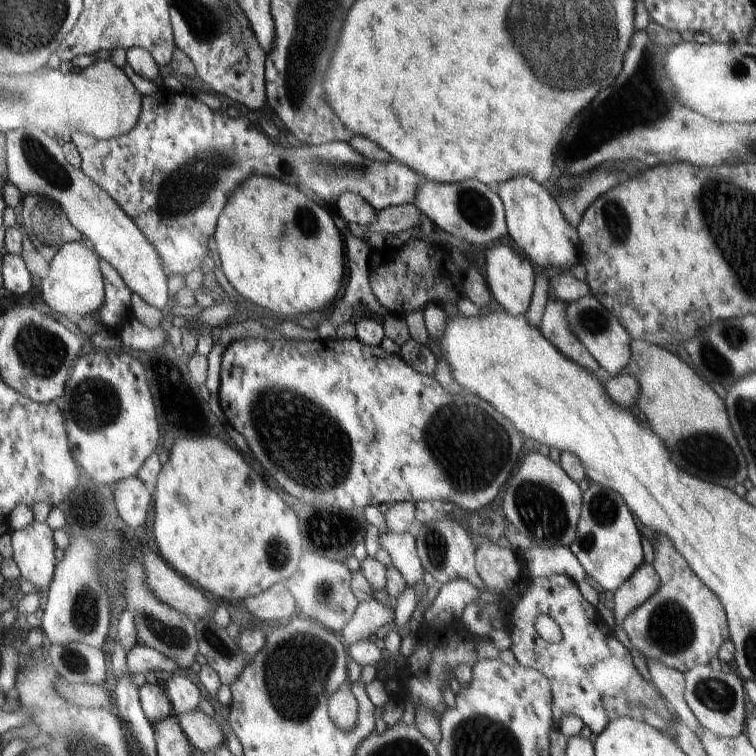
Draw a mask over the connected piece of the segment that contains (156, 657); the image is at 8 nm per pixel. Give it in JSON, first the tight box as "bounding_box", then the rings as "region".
{"bounding_box":[127,644,183,674],"region":[[[138,644],[127,653],[127,668],[132,674],[145,674],[147,672],[179,672],[183,674],[183,670],[179,669],[170,658],[156,652],[154,648],[142,644]]]}

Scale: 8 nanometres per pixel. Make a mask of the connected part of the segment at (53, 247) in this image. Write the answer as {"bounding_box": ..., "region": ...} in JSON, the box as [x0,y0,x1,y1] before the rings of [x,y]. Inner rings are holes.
{"bounding_box":[19,196,84,262],"region":[[[22,196],[19,208],[30,242],[48,262],[63,244],[84,240],[83,234],[70,224],[62,206],[46,196]]]}

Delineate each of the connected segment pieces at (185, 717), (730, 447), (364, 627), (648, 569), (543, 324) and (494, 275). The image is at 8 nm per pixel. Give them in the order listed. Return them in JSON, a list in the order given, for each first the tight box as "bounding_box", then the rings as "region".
[{"bounding_box":[175,710,226,752],"region":[[[201,710],[188,714],[175,714],[186,738],[198,750],[210,752],[226,742],[220,724]]]},{"bounding_box":[623,339,748,488],"region":[[[631,339],[630,360],[623,369],[640,384],[636,405],[644,414],[650,430],[666,442],[674,462],[702,480],[714,480],[724,488],[734,488],[748,478],[744,454],[736,442],[725,402],[685,359],[661,346],[642,339]]]},{"bounding_box":[340,597,395,646],"region":[[[374,597],[368,602],[359,602],[354,618],[344,626],[340,632],[341,641],[350,646],[353,642],[359,640],[367,640],[380,626],[386,626],[390,622],[394,623],[395,599],[390,599],[390,606],[382,606],[382,604]]]},{"bounding_box":[613,563,660,624],"region":[[[642,563],[642,566],[614,591],[613,613],[617,624],[621,624],[630,612],[642,606],[650,596],[654,596],[658,588],[660,588],[658,573],[650,563]]]},{"bounding_box":[538,298,610,382],"region":[[[548,298],[544,314],[542,316],[538,330],[542,332],[544,338],[554,344],[566,358],[570,358],[574,364],[586,368],[588,372],[596,375],[602,382],[610,374],[606,372],[588,350],[586,346],[574,336],[570,328],[570,323],[566,320],[566,303],[560,300]]]},{"bounding_box":[485,243,535,315],"region":[[[501,243],[492,248],[489,247],[485,260],[487,285],[494,298],[511,315],[524,315],[530,306],[535,279],[530,260],[523,254],[516,252],[512,246]]]}]

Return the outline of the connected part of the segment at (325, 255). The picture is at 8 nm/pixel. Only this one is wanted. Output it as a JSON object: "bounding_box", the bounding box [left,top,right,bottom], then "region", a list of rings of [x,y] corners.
{"bounding_box":[215,176,347,318],"region":[[[250,176],[244,180],[226,202],[215,228],[220,266],[232,288],[274,314],[290,313],[296,318],[311,314],[316,318],[327,315],[344,288],[347,274],[345,244],[341,229],[334,224],[326,207],[315,203],[310,195],[281,180],[267,176]]]}

